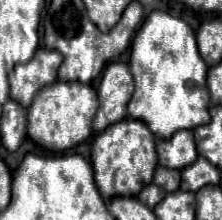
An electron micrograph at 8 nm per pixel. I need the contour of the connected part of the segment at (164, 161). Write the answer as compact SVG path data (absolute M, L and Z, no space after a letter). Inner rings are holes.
M179 130L175 136L167 140L157 140L157 156L159 164L167 168L185 168L187 164L197 160L197 150L195 150L195 140L191 130Z

